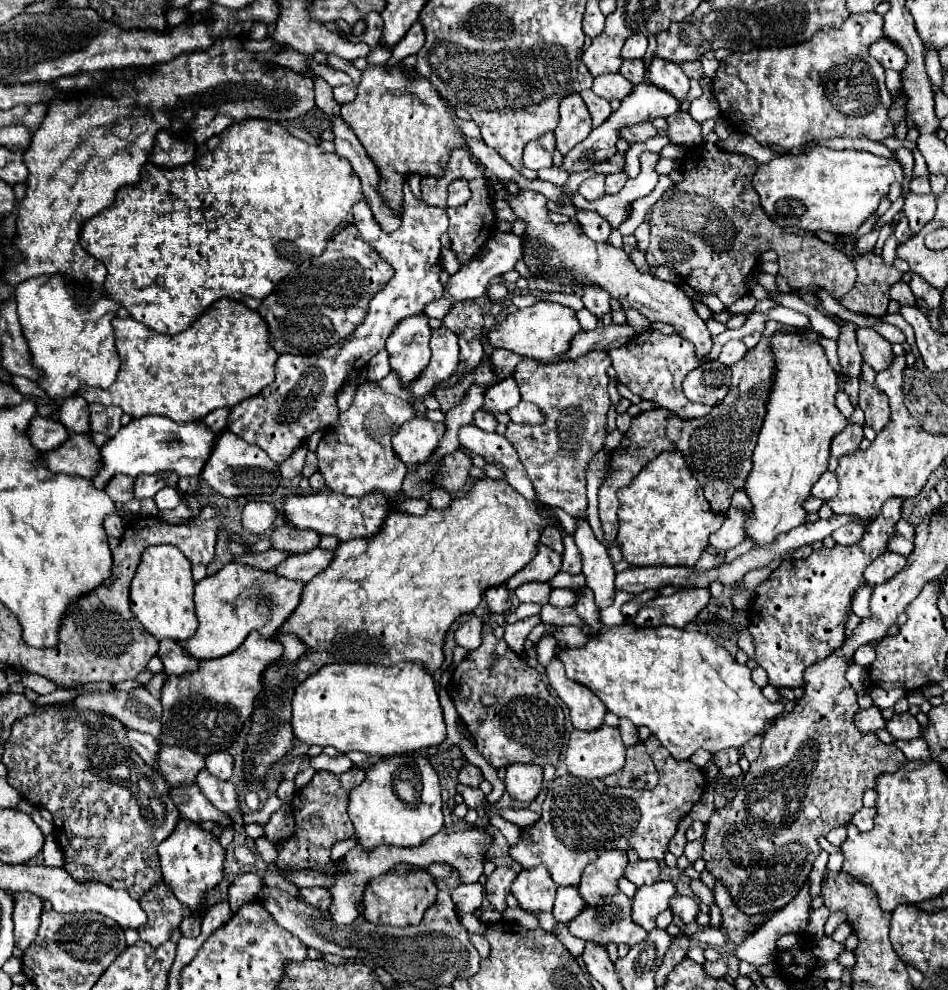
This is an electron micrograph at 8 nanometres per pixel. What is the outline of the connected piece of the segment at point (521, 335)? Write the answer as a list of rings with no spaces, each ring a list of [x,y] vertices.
[[[535,303],[527,309],[519,309],[517,313],[507,315],[503,323],[495,323],[487,331],[487,341],[495,349],[507,349],[519,353],[523,357],[551,361],[553,357],[565,353],[569,349],[569,341],[581,331],[581,325],[575,317],[575,311],[563,307],[559,303]]]

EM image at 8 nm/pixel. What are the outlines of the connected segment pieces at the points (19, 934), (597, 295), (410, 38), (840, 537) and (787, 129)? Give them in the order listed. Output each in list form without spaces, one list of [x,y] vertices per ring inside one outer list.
[[[15,893],[15,907],[13,907],[13,923],[15,923],[15,957],[23,957],[23,951],[35,941],[39,929],[39,915],[43,901],[39,895],[31,893]]]
[[[585,287],[585,295],[583,295],[583,303],[585,307],[595,315],[595,317],[603,317],[605,313],[611,311],[611,305],[609,305],[611,297],[607,295],[607,291],[599,289],[599,287]]]
[[[415,23],[407,33],[405,37],[393,47],[393,57],[387,61],[386,65],[388,67],[393,67],[401,59],[409,57],[409,55],[415,55],[421,47],[423,47],[423,41],[425,41],[425,31],[423,31],[423,25],[421,23]]]
[[[847,523],[843,527],[839,527],[831,537],[839,543],[839,545],[853,545],[863,537],[863,527],[859,527],[857,523]]]
[[[855,13],[849,15],[839,29],[823,27],[823,31],[815,33],[809,43],[733,53],[719,61],[719,69],[713,79],[713,95],[721,105],[721,117],[725,117],[735,131],[755,137],[761,145],[779,145],[783,149],[795,149],[809,141],[831,137],[867,137],[871,141],[883,141],[895,135],[895,127],[887,119],[887,109],[893,101],[885,87],[885,69],[869,55],[871,43],[881,37],[881,15]]]

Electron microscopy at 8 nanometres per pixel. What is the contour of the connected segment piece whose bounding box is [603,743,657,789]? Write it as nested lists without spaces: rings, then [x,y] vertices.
[[[637,743],[627,749],[627,763],[623,771],[615,773],[613,777],[603,779],[609,787],[631,787],[631,789],[651,789],[657,783],[655,765],[645,751],[643,743]]]

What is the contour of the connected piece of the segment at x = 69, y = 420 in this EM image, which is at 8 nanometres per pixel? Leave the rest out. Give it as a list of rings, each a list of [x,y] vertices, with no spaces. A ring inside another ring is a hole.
[[[67,397],[59,409],[59,421],[73,433],[89,433],[89,409],[81,397]]]

